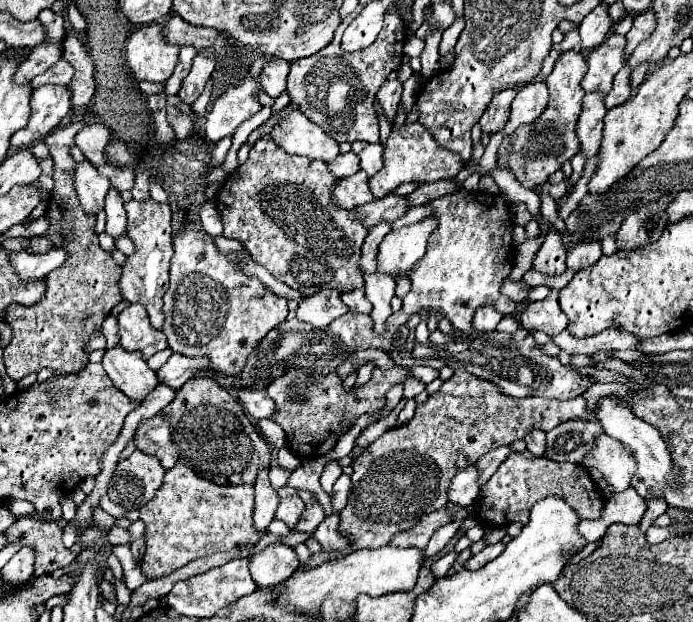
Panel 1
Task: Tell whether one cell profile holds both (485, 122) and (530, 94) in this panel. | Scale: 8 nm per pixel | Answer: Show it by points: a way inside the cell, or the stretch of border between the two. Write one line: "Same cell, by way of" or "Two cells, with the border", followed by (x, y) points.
Two cells, with the border (502, 131), (503, 127), (507, 124), (507, 121), (509, 120), (511, 114), (511, 105), (514, 101), (514, 98), (517, 96), (518, 88)

